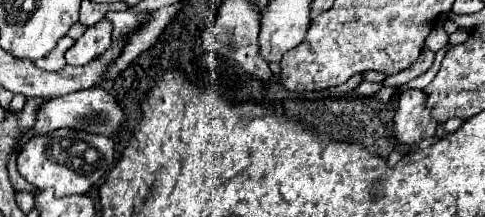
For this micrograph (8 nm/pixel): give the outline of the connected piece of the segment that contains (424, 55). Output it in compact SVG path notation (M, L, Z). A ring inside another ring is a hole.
M429 50L422 51L419 58L411 65L411 67L399 72L396 75L387 77L383 82L383 86L399 87L410 80L424 74L433 64L435 53Z

